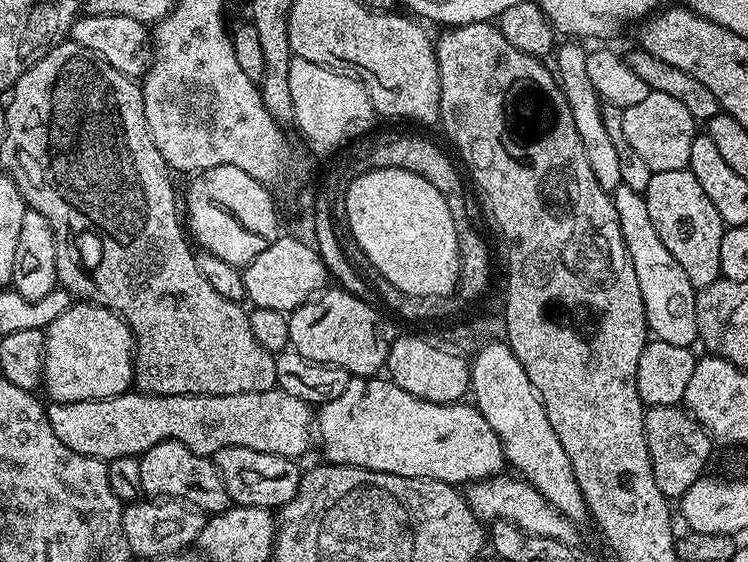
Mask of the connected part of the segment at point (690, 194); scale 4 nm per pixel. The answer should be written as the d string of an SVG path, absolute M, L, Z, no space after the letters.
M687 168L653 172L650 186L646 186L643 194L646 210L650 210L650 222L654 222L654 230L658 230L658 238L662 238L666 250L674 254L692 285L699 290L721 279L720 255L726 226L710 198L706 198L698 178L694 178Z

